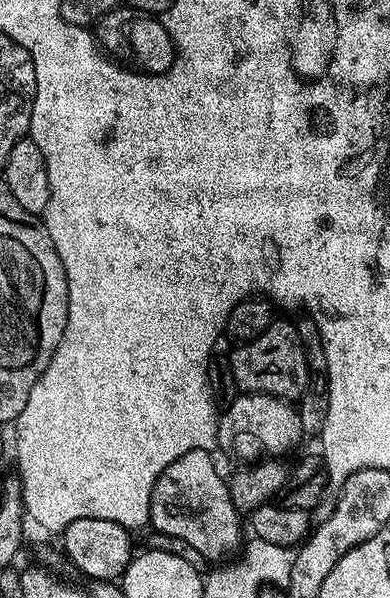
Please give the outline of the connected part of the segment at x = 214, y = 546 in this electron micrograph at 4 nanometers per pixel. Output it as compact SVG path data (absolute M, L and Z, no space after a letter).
M194 448L187 454L181 454L181 458L177 458L159 475L151 495L149 524L175 540L184 540L205 559L219 562L223 560L222 556L227 556L235 547L240 547L241 513L233 502L231 491L227 489L225 476L219 473L211 455L208 449Z

